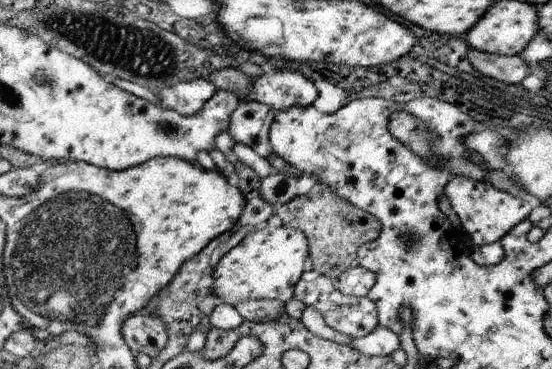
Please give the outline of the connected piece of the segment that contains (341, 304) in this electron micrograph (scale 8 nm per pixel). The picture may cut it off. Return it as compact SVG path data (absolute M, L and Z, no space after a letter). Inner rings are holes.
M318 276L312 281L300 280L296 288L296 299L299 299L305 305L312 305L320 311L328 327L332 327L344 335L353 339L363 338L371 333L379 325L379 315L377 314L376 304L366 296L357 298L348 295L339 290L336 281L328 276Z

